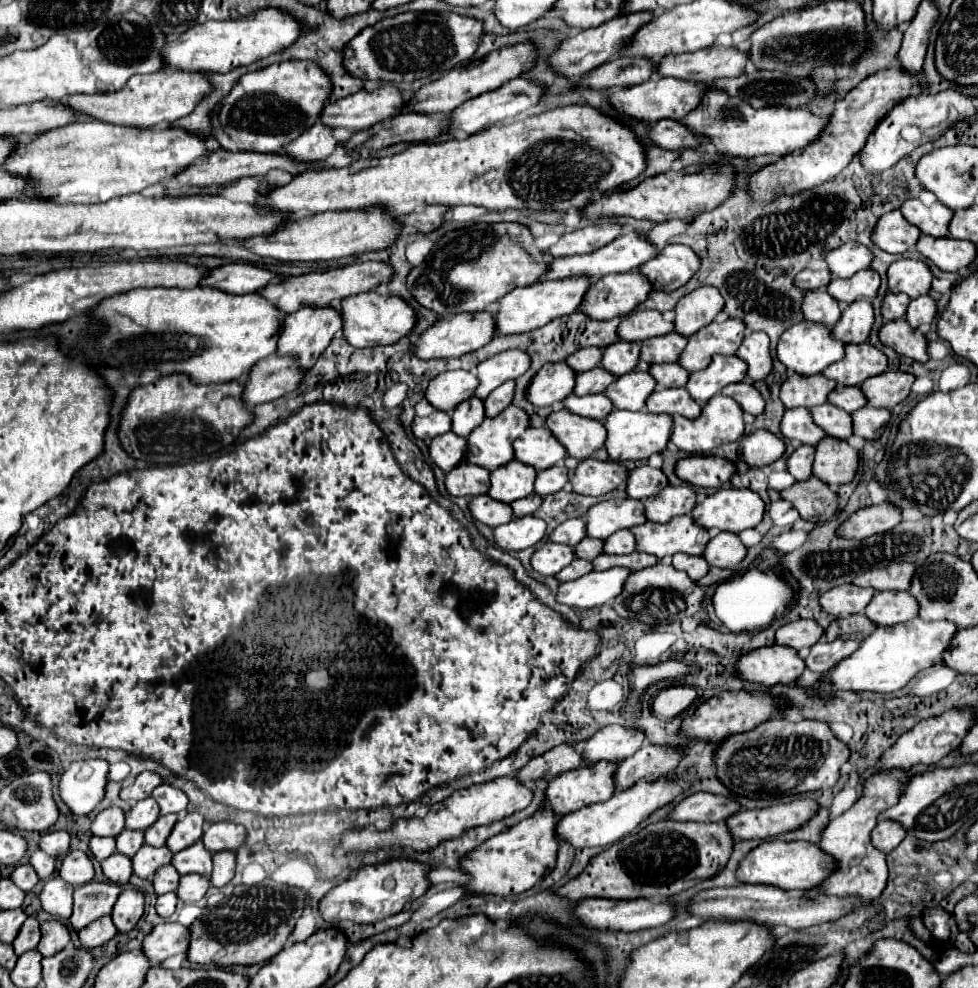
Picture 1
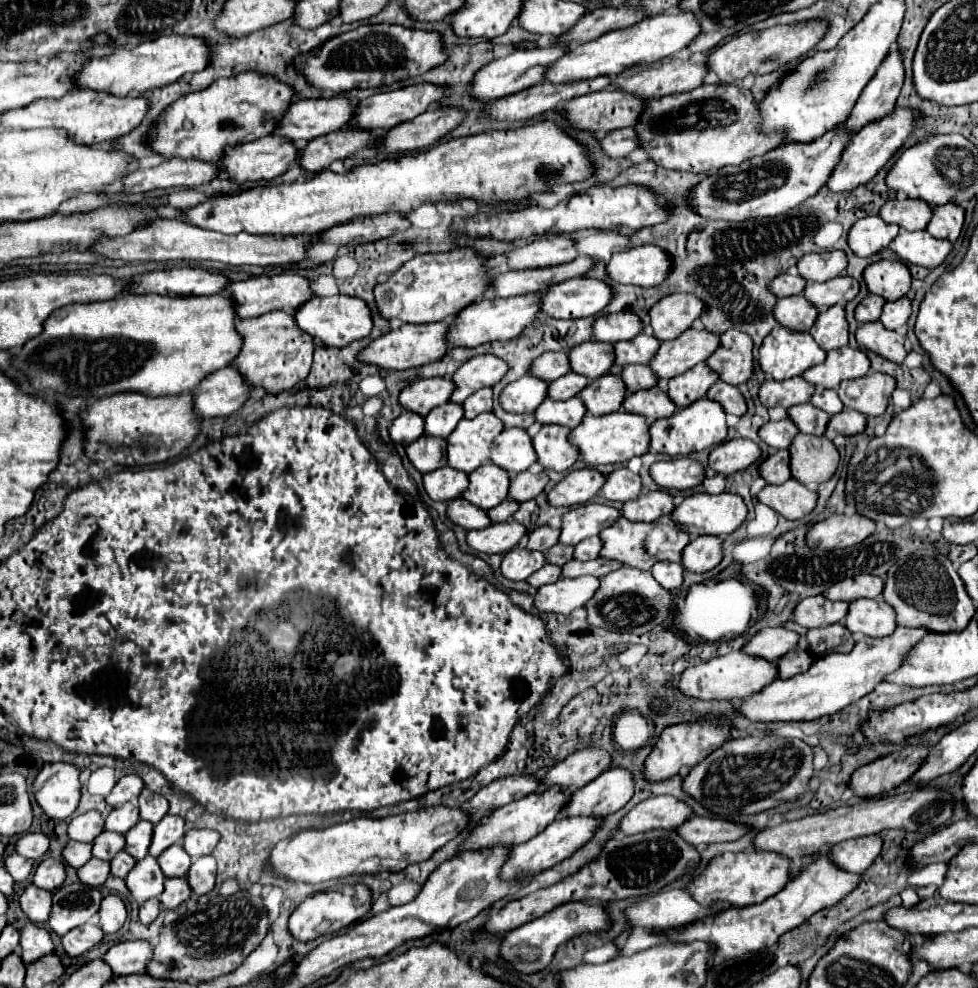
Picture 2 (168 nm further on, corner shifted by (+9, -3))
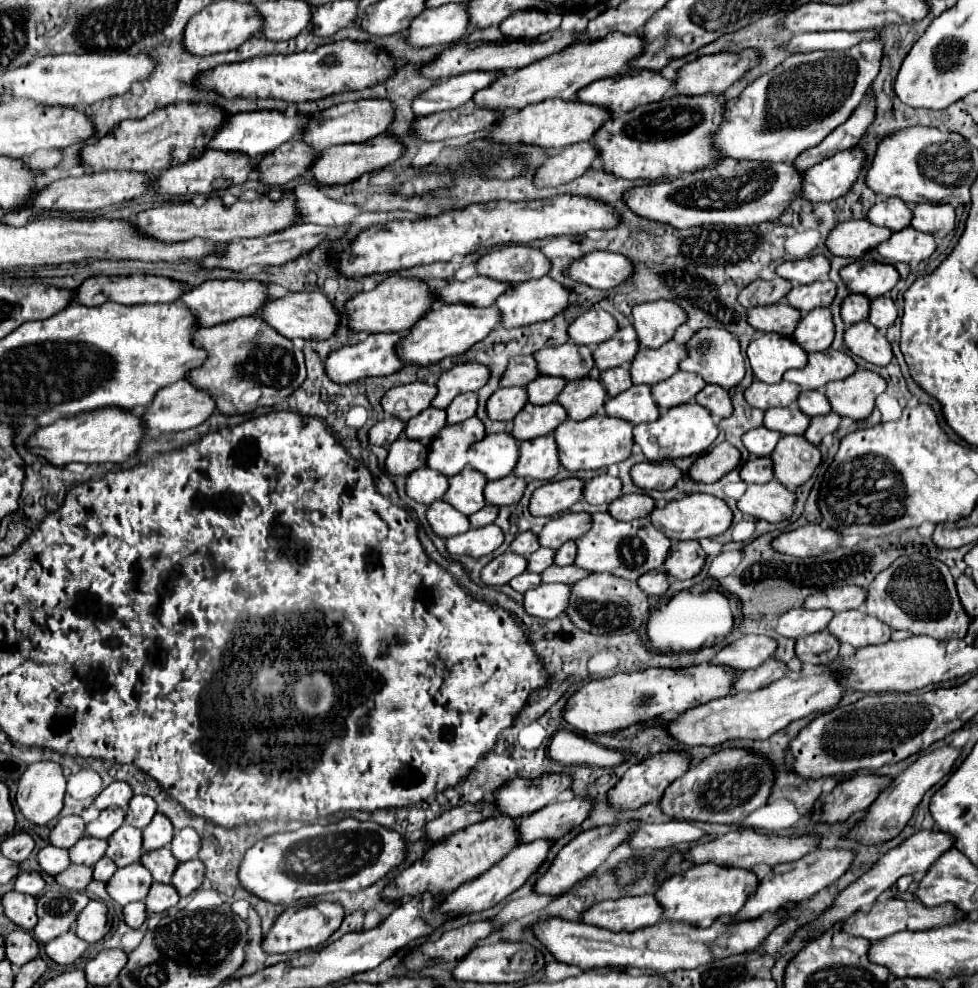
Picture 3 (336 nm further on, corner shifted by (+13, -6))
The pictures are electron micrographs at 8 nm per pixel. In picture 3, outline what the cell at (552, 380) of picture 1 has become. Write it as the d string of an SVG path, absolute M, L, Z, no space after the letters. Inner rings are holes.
M499 387L487 401L487 415L491 421L511 421L525 403L525 387Z

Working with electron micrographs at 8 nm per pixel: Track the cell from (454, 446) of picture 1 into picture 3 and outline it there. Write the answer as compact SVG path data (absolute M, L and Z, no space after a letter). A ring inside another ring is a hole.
M401 437L389 447L383 469L389 475L403 475L405 477L411 471L423 467L425 459L427 459L427 447L421 441Z

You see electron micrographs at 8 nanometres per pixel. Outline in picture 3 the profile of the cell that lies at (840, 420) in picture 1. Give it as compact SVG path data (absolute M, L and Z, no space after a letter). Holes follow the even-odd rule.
M797 405L781 407L781 409L767 409L763 425L773 431L779 431L781 435L803 435L809 425L809 417L801 413Z

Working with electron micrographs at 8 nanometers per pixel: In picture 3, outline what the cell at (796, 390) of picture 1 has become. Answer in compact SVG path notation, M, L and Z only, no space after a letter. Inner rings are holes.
M753 381L745 389L745 401L757 409L771 409L771 407L789 407L797 401L801 387L789 381L781 381L777 385L767 385L761 381Z

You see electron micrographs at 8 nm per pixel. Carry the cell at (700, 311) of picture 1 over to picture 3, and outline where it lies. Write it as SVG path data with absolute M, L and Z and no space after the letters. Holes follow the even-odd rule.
M653 301L633 307L633 327L637 331L641 347L661 347L685 321L685 311L671 301Z

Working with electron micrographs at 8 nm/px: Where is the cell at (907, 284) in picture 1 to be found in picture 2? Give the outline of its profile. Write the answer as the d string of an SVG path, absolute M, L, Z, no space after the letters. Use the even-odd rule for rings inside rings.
M879 260L873 262L865 272L865 282L871 294L883 296L887 302L893 302L901 296L905 296L911 290L913 276L903 262L889 262Z

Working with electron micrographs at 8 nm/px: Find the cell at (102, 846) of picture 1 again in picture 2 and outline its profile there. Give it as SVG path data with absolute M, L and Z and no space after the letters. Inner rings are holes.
M69 840L67 848L63 850L63 860L69 866L81 868L85 862L89 862L93 858L91 848L93 848L93 844L89 844L89 842L73 842L73 840Z

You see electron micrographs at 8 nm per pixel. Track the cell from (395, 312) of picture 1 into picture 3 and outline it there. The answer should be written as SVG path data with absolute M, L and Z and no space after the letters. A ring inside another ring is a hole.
M295 291L281 299L271 299L261 307L259 317L287 339L317 339L317 341L329 339L335 333L341 319L339 313L331 307L325 293L321 291Z

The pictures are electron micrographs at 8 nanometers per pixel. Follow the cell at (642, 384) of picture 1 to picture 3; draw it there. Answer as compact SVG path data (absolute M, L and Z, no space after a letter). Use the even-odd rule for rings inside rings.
M589 377L569 381L565 389L557 395L557 403L565 407L569 419L573 421L583 421L597 415L605 399L607 399L607 391L603 383Z

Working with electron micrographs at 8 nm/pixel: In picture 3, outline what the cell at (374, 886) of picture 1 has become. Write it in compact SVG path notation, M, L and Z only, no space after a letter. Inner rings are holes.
M317 903L317 905L289 907L277 917L271 931L263 937L261 947L265 953L293 953L293 951L313 949L331 937L331 933L341 925L343 915L345 913L339 903Z

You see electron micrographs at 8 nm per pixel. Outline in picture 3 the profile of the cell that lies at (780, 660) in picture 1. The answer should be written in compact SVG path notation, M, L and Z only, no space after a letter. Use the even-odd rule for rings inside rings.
M693 665L687 669L645 669L639 673L617 673L593 679L581 685L567 701L563 719L583 733L611 733L635 723L647 723L673 711L675 715L689 707L725 697L733 687L733 671L721 665Z

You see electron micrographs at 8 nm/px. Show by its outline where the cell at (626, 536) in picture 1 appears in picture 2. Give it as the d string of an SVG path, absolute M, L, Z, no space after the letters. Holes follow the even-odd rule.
M599 536L585 538L585 540L581 540L575 546L575 558L577 560L593 560L593 558L599 558L599 554L601 554L601 540L599 540Z

